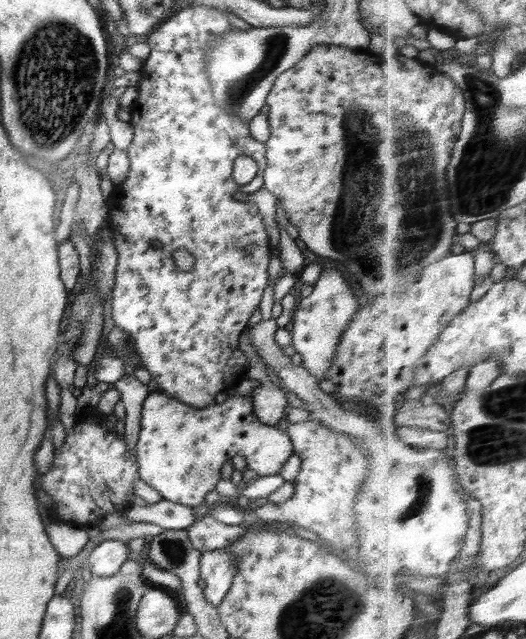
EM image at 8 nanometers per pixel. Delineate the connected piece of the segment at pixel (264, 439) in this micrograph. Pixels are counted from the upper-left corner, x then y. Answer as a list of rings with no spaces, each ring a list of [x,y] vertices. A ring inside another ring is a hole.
[[[161,390],[151,391],[142,404],[139,438],[136,457],[139,465],[139,478],[153,487],[163,499],[185,506],[201,505],[210,490],[220,481],[221,467],[233,456],[241,454],[246,458],[247,467],[259,476],[277,475],[287,459],[294,453],[289,436],[274,426],[257,422],[253,415],[253,400],[249,396],[231,393],[223,403],[209,404],[197,409],[177,399],[171,398]]]

